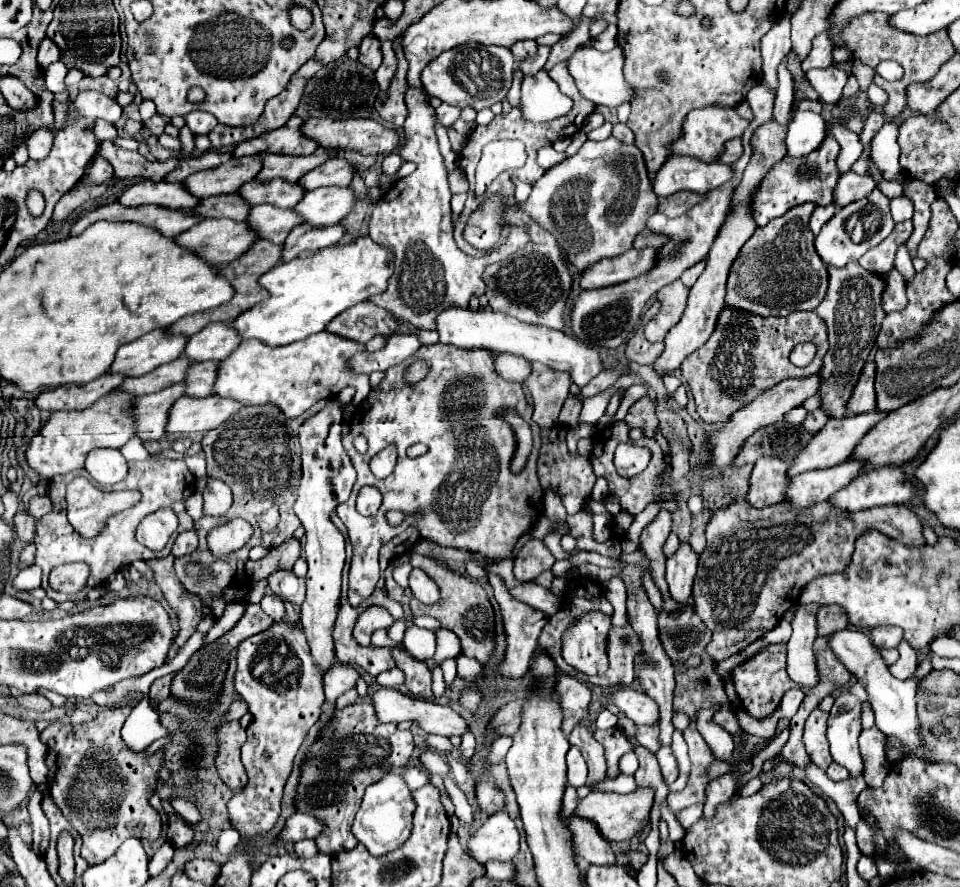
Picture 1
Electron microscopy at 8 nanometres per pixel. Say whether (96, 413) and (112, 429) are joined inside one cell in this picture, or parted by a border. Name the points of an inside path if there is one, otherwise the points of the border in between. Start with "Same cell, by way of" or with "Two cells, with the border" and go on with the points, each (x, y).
Same cell, by way of (104, 422)

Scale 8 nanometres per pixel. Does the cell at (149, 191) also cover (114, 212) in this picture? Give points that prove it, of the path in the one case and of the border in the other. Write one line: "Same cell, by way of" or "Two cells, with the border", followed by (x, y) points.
Two cells, with the border (117, 201), (122, 206), (129, 207), (153, 204), (156, 206), (163, 206), (164, 208), (169, 208), (170, 210), (191, 211)

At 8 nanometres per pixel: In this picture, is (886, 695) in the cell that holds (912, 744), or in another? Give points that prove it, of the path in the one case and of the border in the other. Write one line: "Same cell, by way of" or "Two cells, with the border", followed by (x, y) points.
Same cell, by way of (890, 699)

